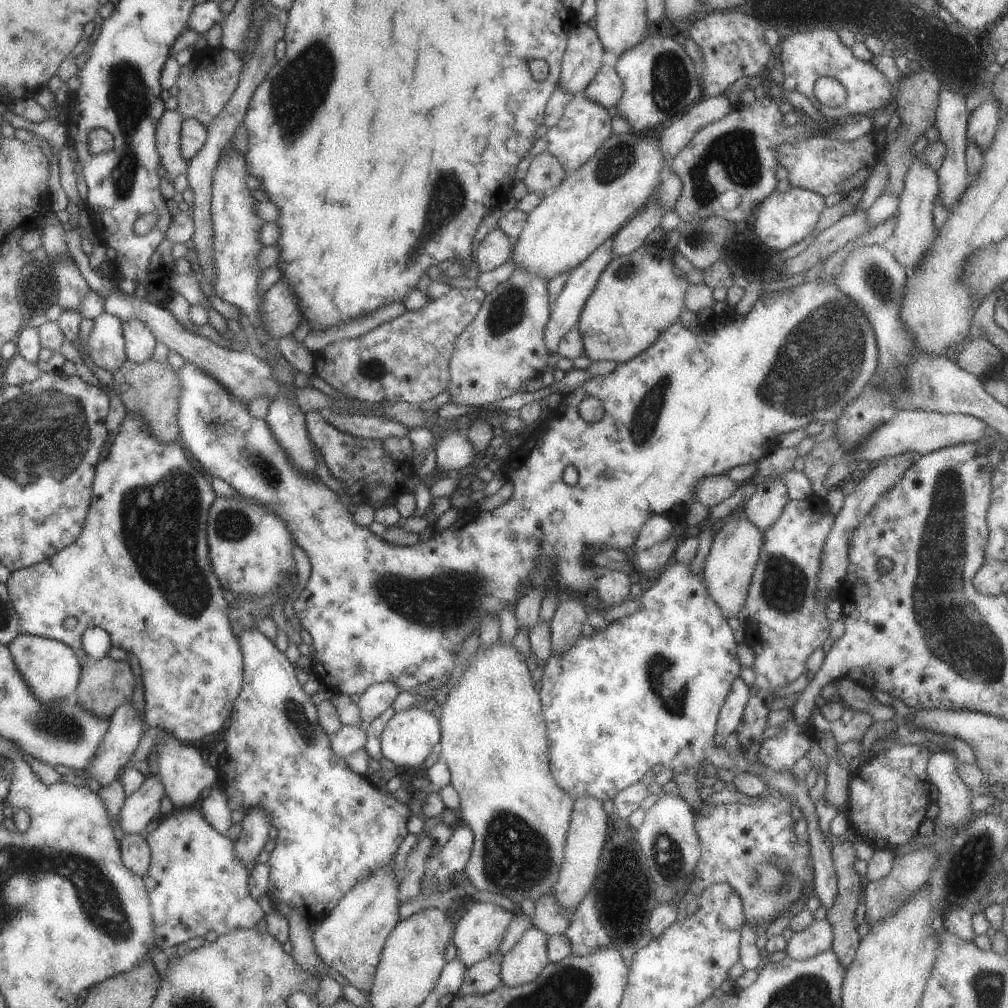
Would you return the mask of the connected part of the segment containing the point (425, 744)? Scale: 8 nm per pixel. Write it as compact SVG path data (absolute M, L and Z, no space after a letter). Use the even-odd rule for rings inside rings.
M408 708L397 711L382 728L380 732L380 753L387 758L395 767L417 768L427 755L432 751L435 744L439 744L440 728L438 720L432 713L420 710L419 708Z

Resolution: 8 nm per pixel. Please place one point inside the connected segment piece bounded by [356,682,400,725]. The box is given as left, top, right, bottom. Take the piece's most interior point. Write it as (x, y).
(374, 699)

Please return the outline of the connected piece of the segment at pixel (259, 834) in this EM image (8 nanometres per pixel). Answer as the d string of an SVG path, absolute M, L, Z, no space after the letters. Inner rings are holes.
M249 807L240 822L238 837L233 843L235 858L250 871L256 864L257 854L273 834L270 820L260 807Z

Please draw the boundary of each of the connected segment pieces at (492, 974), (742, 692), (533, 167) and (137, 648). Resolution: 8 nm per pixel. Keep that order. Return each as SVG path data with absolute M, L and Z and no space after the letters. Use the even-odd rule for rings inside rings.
M496 951L467 967L467 970L463 972L463 982L461 982L455 996L486 994L495 990L501 983L499 970L502 958L503 954Z
M738 676L731 683L726 699L718 712L712 738L717 747L721 747L725 737L736 730L736 726L742 720L742 712L747 700L749 700L749 687Z
M537 153L531 158L525 178L526 192L539 193L542 198L553 192L563 180L562 168L554 156Z
M125 413L121 420L121 426L116 434L113 434L105 446L102 457L94 466L94 475L90 484L91 498L88 500L87 510L84 516L80 534L50 557L9 573L6 580L6 589L12 607L18 618L18 632L28 635L37 635L43 638L55 639L71 648L80 648L81 634L89 627L101 628L107 632L111 646L119 647L137 658L140 666L141 685L144 696L143 722L146 727L159 726L162 730L173 735L183 742L195 742L221 730L225 718L229 716L231 705L237 698L242 687L243 661L240 646L235 632L228 621L226 608L228 602L221 591L219 581L213 574L210 560L208 559L208 546L206 543L206 514L208 508L215 500L216 494L210 485L209 477L195 470L194 463L187 456L179 442L162 443L149 438L145 424L141 422L139 414ZM65 618L76 618L73 628L63 628Z

